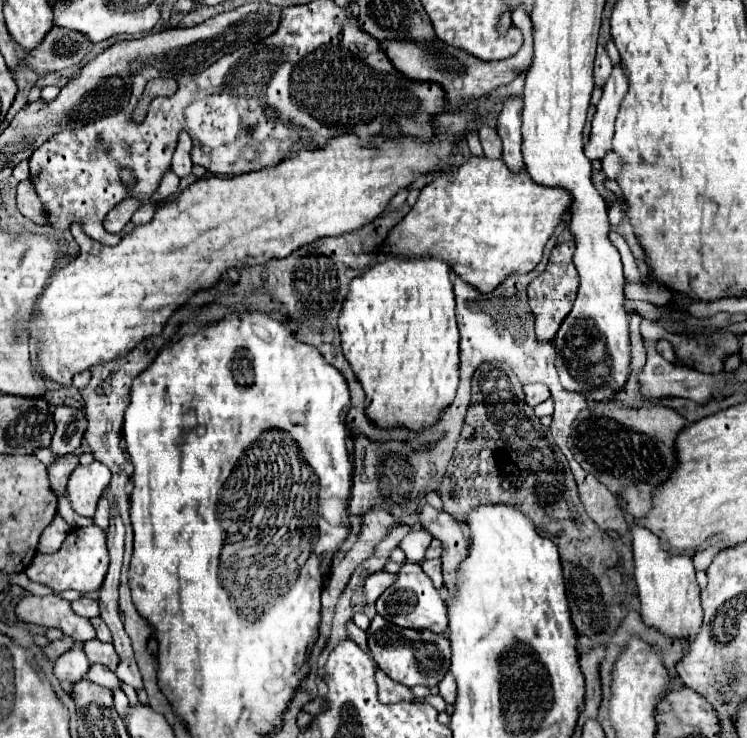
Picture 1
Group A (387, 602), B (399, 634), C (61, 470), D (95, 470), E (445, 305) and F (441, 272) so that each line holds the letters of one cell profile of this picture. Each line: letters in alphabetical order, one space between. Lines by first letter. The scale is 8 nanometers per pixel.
A
B
C
D
E F

